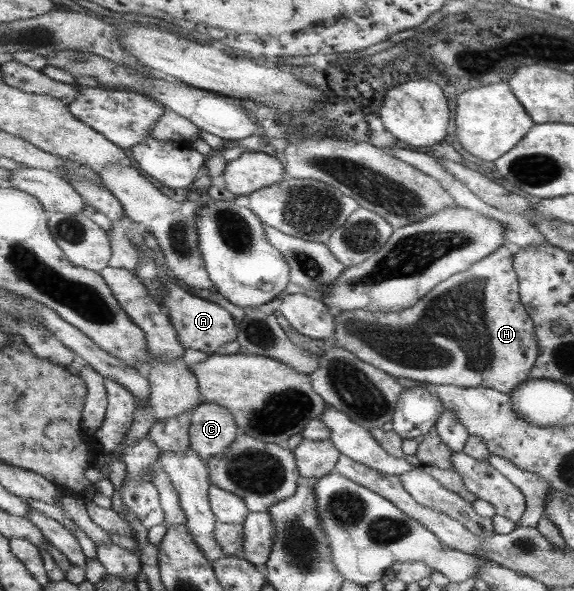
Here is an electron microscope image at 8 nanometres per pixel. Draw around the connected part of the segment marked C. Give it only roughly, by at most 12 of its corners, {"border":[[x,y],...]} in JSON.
{"border":[[203,403],[190,416],[190,446],[203,462],[240,434],[232,412]]}

